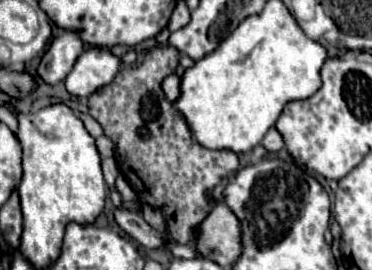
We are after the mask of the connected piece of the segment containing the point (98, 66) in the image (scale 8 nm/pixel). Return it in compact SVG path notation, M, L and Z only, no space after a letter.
M91 46L77 58L73 70L67 74L67 92L75 96L91 96L95 90L99 90L99 86L107 86L107 82L113 82L121 66L123 60L111 50Z

